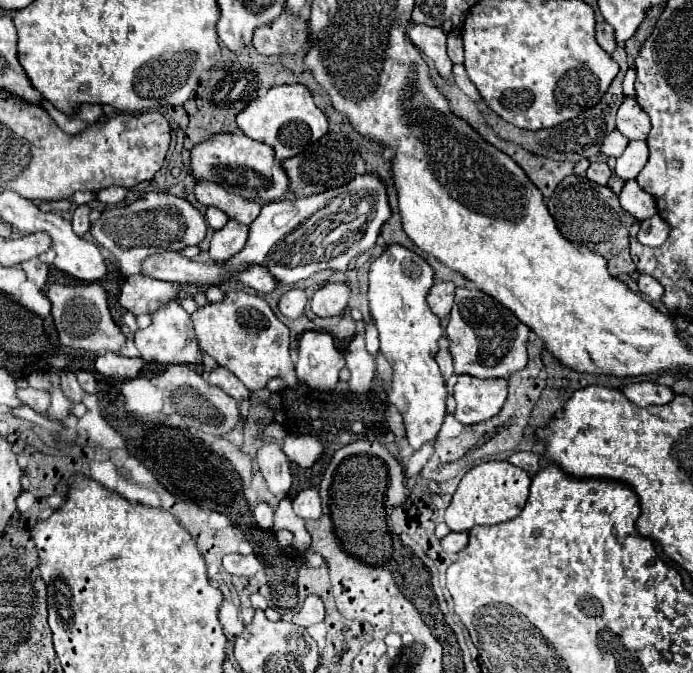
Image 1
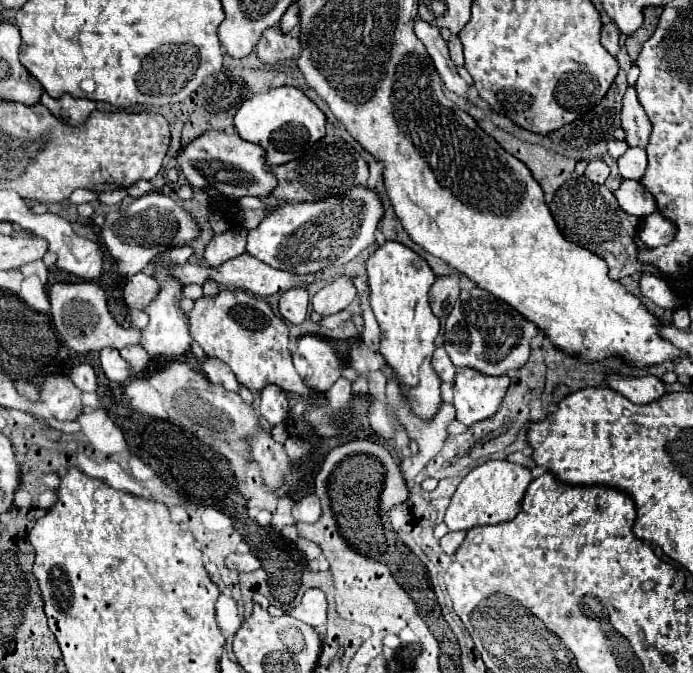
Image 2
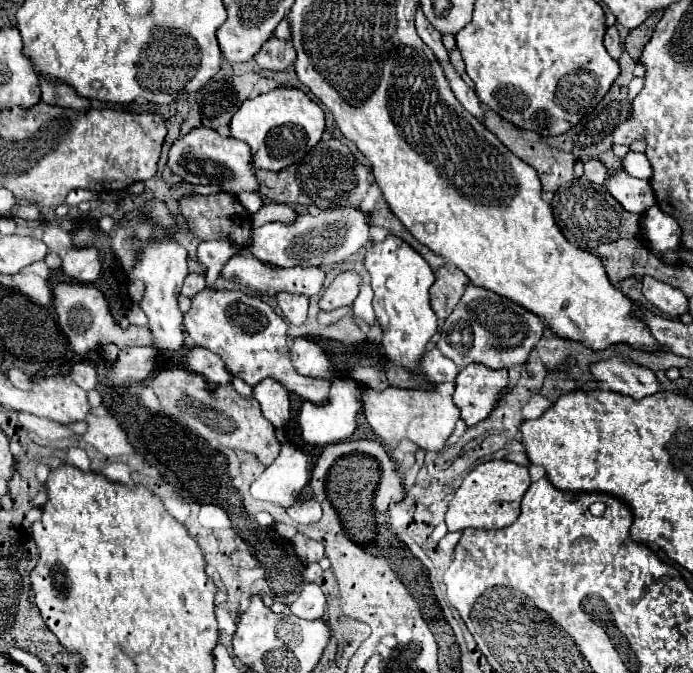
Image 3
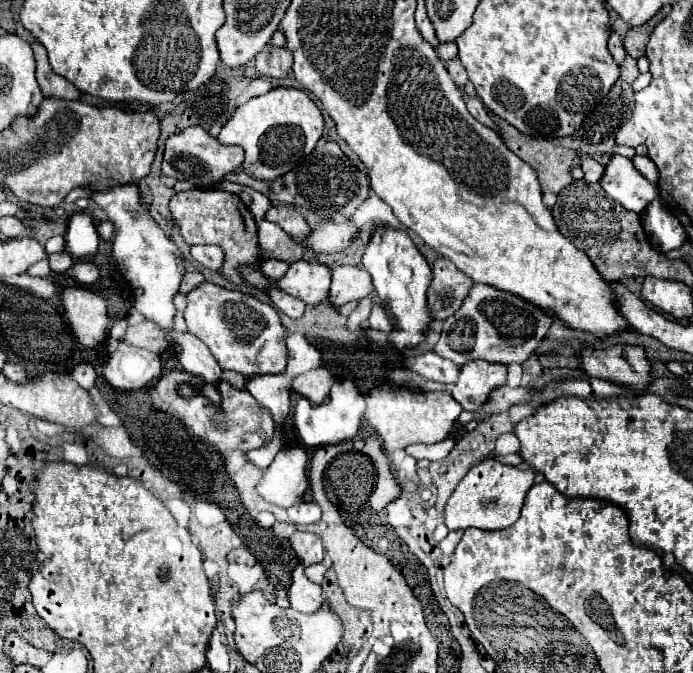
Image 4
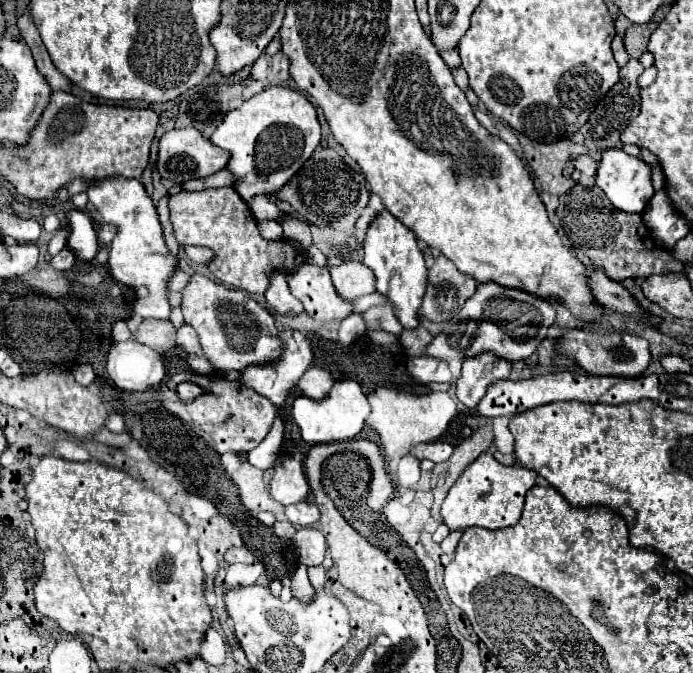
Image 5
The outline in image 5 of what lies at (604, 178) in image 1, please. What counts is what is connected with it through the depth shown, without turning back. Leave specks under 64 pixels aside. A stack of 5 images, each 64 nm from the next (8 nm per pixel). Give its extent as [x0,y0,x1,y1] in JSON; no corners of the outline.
[572,156,598,178]

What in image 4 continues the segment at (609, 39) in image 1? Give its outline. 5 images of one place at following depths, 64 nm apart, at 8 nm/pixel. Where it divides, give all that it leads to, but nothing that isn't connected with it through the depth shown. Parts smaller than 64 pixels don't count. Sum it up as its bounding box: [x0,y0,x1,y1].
[608,32,626,64]

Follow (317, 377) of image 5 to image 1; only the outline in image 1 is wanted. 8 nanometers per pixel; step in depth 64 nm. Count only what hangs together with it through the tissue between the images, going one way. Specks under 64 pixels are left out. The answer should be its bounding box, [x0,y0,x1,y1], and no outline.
[192,290,298,392]

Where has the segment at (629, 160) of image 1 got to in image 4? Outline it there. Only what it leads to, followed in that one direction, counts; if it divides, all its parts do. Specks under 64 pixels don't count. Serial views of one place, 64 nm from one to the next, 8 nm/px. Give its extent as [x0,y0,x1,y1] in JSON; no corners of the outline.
[632,156,658,184]

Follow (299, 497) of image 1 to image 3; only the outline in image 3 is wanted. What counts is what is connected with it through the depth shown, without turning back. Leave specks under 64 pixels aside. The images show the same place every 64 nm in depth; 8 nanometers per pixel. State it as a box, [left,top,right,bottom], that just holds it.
[288,498,322,524]

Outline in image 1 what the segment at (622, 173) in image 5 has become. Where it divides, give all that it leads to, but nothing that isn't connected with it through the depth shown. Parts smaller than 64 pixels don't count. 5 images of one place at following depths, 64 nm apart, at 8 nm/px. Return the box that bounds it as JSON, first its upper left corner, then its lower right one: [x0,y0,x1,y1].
[620,180,658,222]

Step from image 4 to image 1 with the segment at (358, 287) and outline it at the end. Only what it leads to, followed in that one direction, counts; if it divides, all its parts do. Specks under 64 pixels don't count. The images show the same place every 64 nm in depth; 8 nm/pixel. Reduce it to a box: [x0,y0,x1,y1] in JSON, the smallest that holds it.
[310,282,350,318]

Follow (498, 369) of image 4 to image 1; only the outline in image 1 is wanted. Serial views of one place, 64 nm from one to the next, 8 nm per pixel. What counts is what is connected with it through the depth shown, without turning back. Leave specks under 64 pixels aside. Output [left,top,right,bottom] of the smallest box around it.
[454,376,506,424]

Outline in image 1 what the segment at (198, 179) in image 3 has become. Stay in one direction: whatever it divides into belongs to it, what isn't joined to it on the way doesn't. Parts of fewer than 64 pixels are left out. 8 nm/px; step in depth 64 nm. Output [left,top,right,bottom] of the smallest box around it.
[192,134,288,200]

